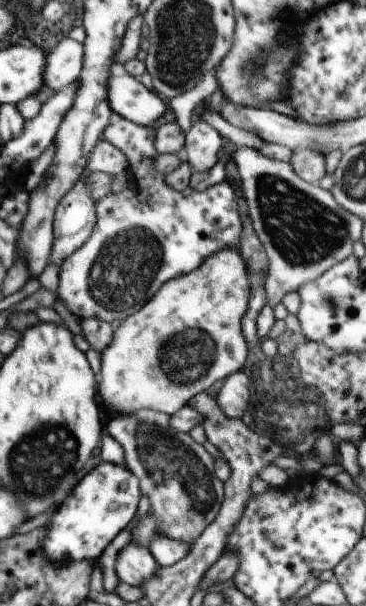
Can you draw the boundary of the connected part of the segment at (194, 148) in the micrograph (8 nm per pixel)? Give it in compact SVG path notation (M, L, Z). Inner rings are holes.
M202 120L195 121L185 135L184 148L189 158L187 162L193 171L204 177L219 160L218 154L224 143L223 138L211 125Z

